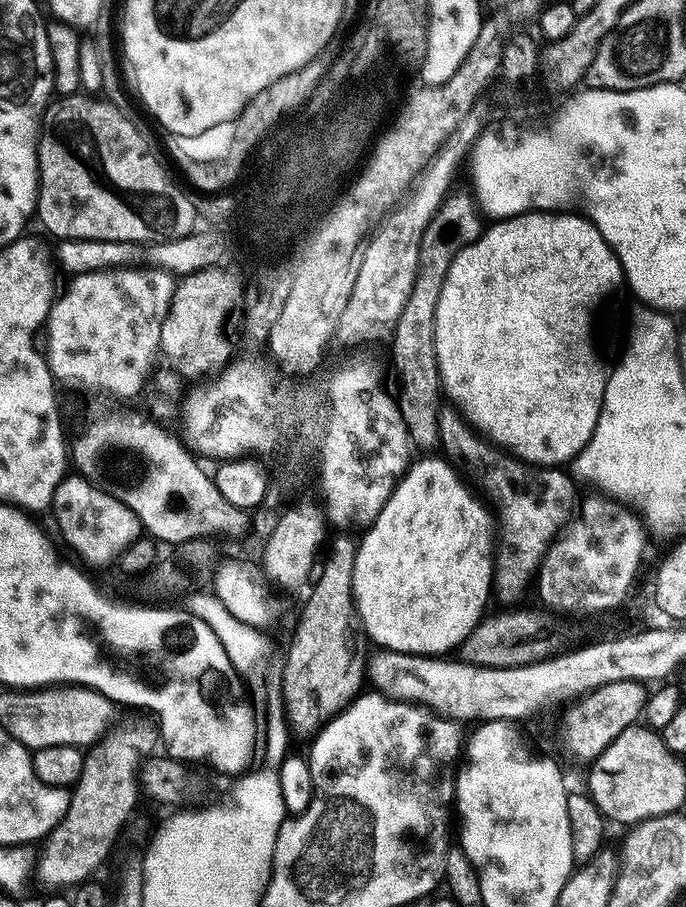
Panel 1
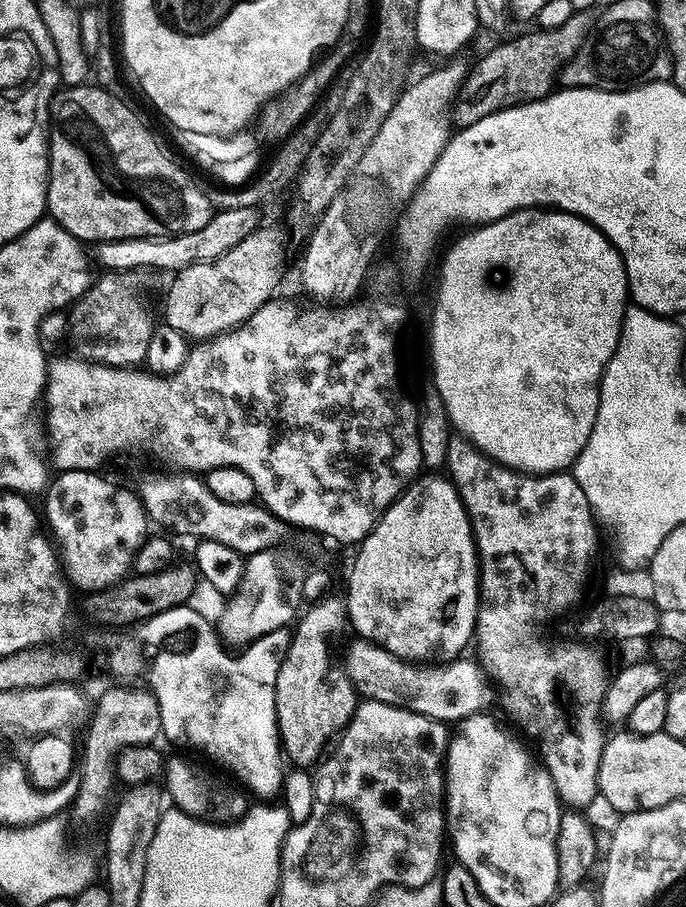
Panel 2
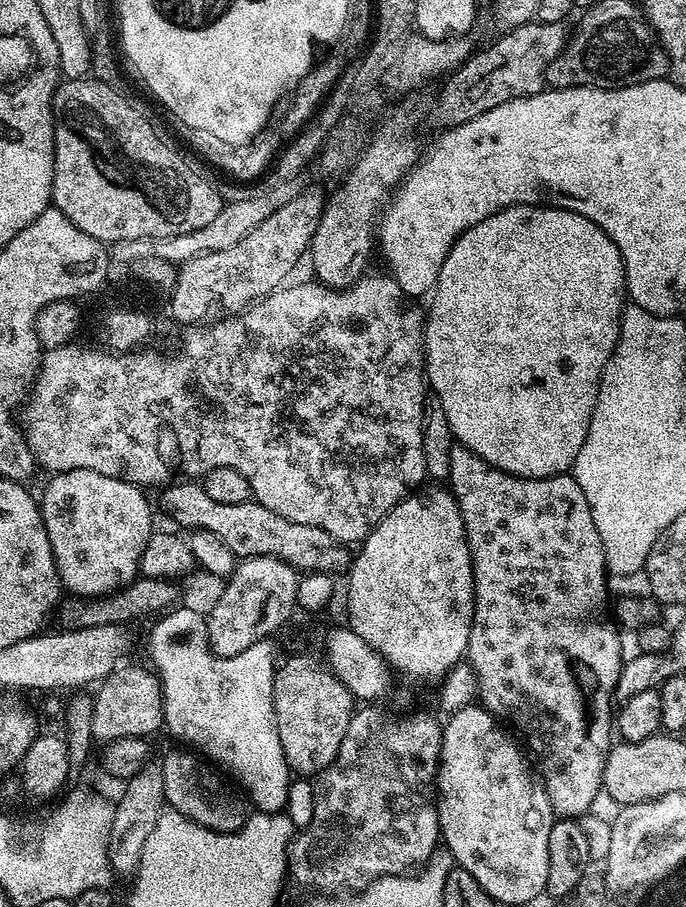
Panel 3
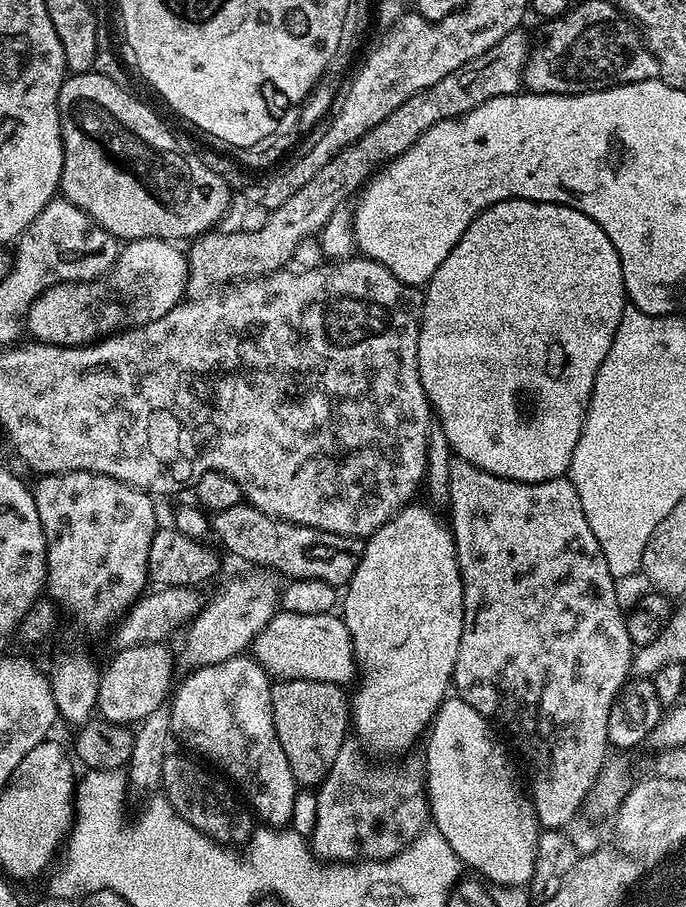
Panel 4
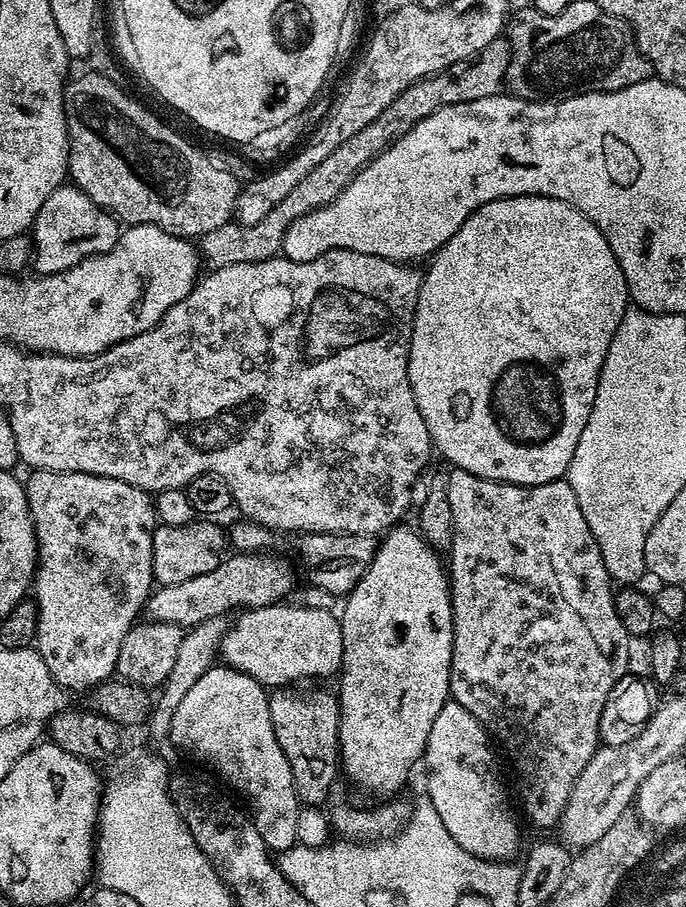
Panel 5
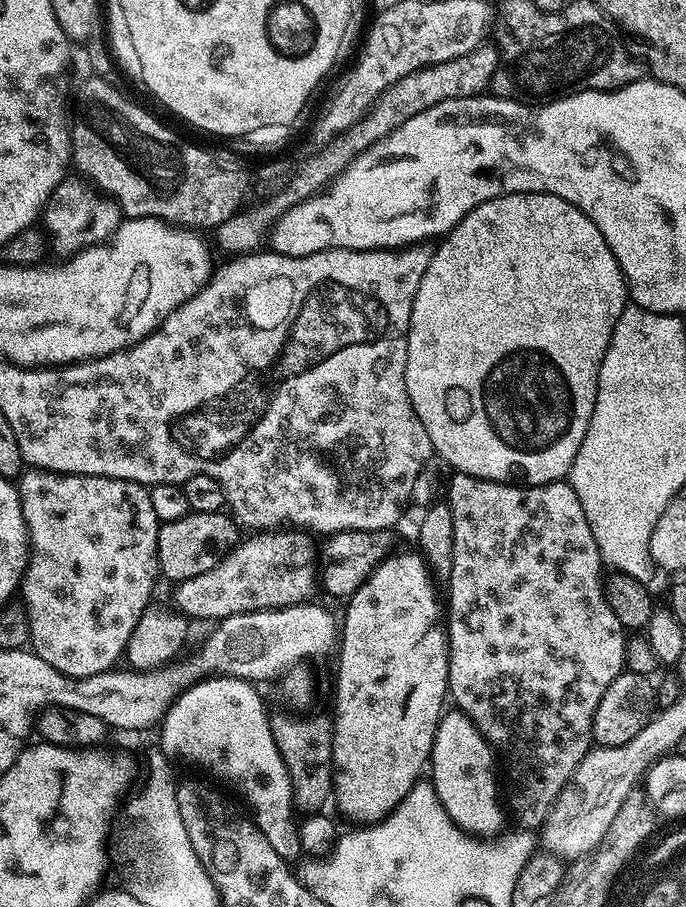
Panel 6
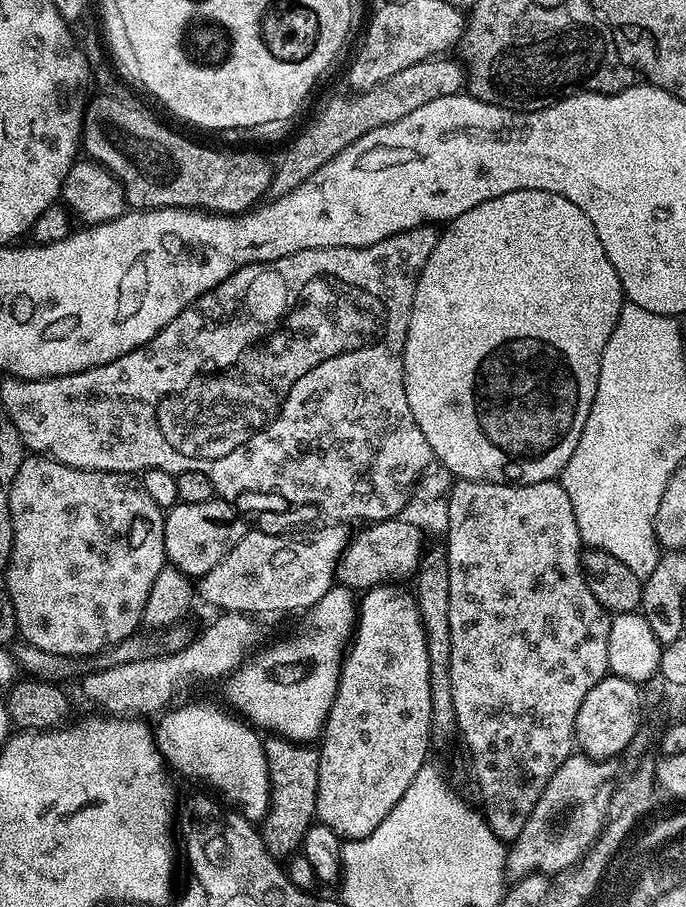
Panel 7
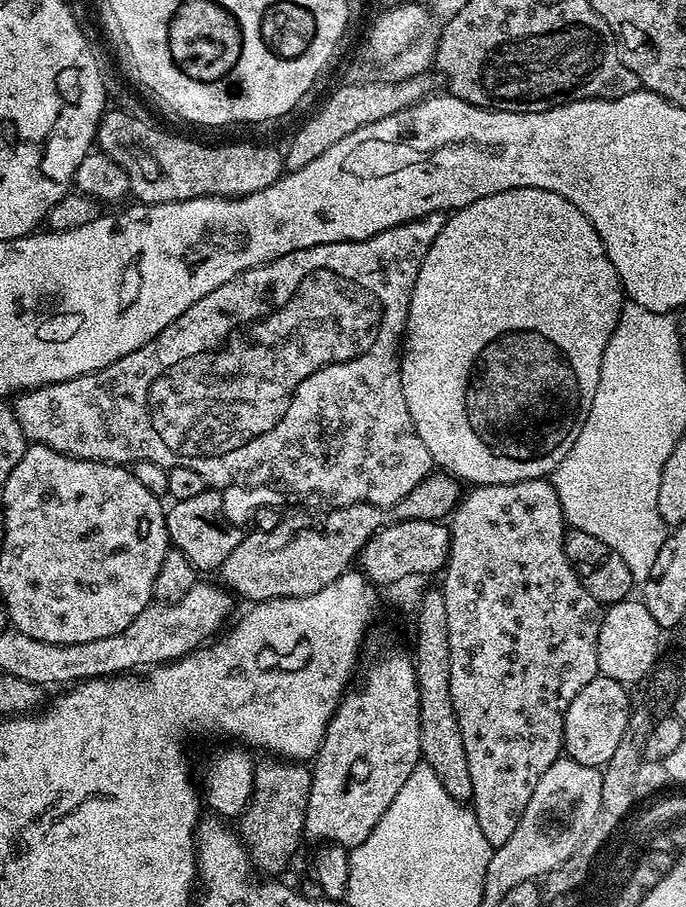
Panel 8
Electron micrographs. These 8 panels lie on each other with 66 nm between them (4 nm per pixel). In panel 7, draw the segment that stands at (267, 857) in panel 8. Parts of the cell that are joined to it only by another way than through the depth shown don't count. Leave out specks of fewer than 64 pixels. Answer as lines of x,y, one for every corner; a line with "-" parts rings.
275,734
264,740
264,753
272,783
272,802
262,821
262,837
271,856
285,858
299,849
306,830
314,823
320,753
311,743
288,740

